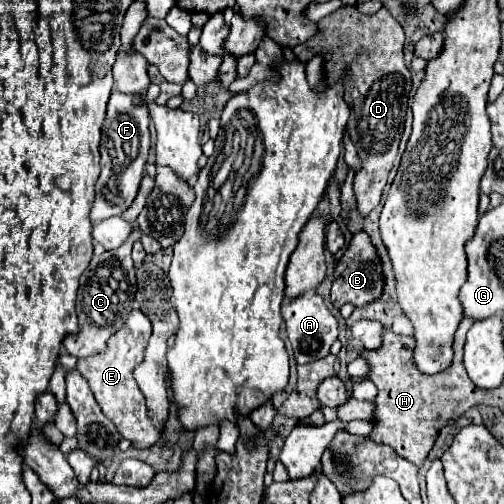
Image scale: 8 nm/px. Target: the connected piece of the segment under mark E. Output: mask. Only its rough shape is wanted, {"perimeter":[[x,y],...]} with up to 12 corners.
{"perimeter":[[141,310],[109,338],[105,352],[77,360],[103,414],[141,450],[151,426],[133,378],[143,362],[149,318]]}

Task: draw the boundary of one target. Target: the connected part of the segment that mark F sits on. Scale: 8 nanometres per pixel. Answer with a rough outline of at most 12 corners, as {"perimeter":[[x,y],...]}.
{"perimeter":[[113,90],[91,220],[131,206],[151,134],[147,104]]}

